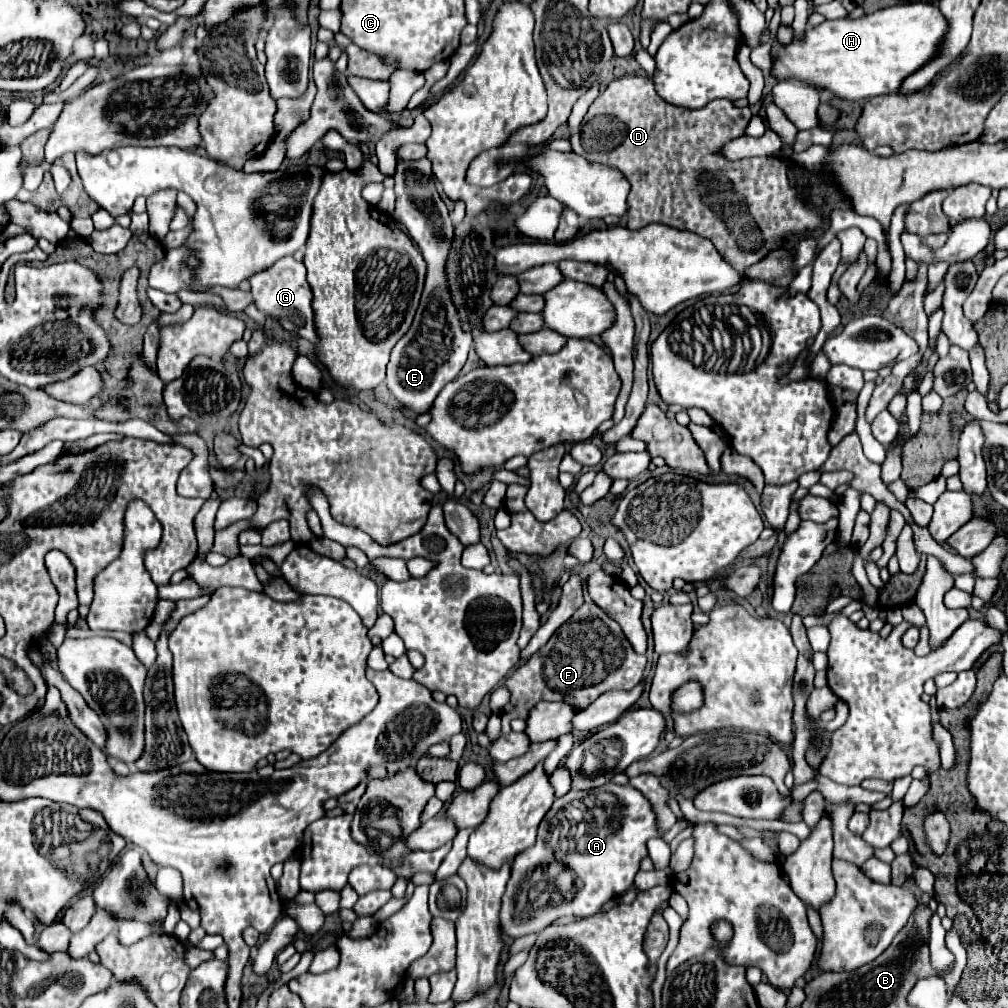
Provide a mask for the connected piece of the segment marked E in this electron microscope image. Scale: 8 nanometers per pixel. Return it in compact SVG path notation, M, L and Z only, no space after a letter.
M427 159L399 161L395 173L395 195L397 201L395 201L393 219L399 221L407 229L411 239L419 245L419 251L427 261L427 279L411 329L399 339L399 343L391 351L385 383L391 395L401 405L421 415L431 409L439 391L449 381L453 381L463 369L467 361L467 353L471 349L471 333L463 329L461 319L457 315L457 307L453 305L449 291L449 279L445 269L447 269L447 257L455 227L449 219L447 205L437 193L431 173L431 163Z

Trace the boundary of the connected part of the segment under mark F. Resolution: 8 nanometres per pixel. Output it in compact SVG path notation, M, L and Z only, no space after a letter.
M585 601L581 609L553 633L541 651L505 679L511 701L501 711L503 733L511 731L511 719L525 719L527 709L531 709L535 701L561 701L573 709L583 709L591 705L591 697L599 697L605 691L629 691L643 679L645 663L645 655L635 653L621 627L593 601Z

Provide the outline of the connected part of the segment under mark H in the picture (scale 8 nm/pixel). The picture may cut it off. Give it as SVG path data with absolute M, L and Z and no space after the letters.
M909 3L909 5L895 5L887 9L879 9L875 13L863 15L859 19L835 19L823 21L817 27L805 29L803 35L791 39L785 47L779 39L773 41L771 59L773 67L769 71L771 77L783 81L799 81L811 87L819 87L829 91L833 97L841 101L861 101L885 93L895 93L903 79L917 71L921 65L931 61L937 53L937 45L943 39L947 29L947 21L943 19L941 11L931 3Z

